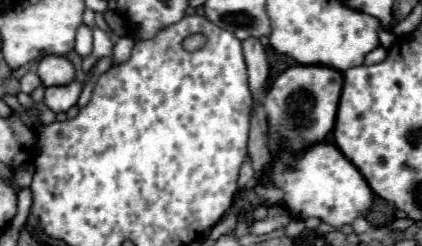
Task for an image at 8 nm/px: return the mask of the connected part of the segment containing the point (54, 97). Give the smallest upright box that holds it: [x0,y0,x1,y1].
[45,80,83,112]

